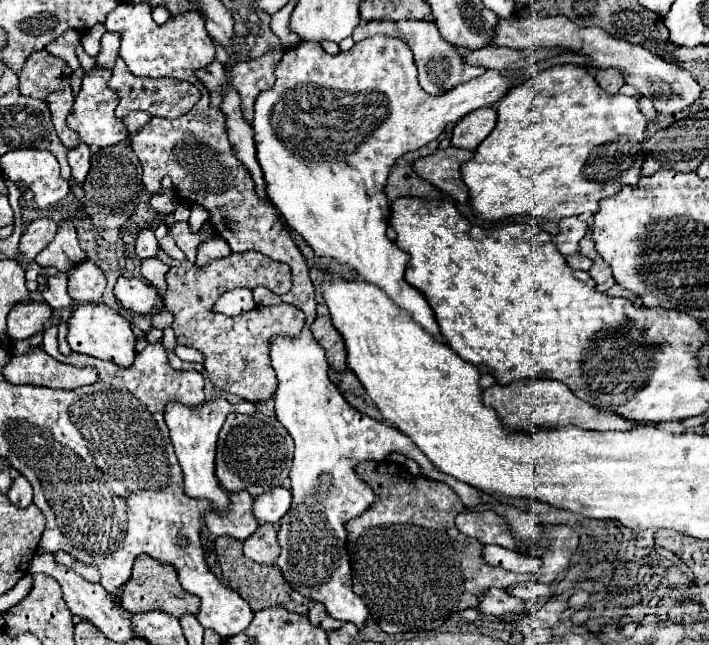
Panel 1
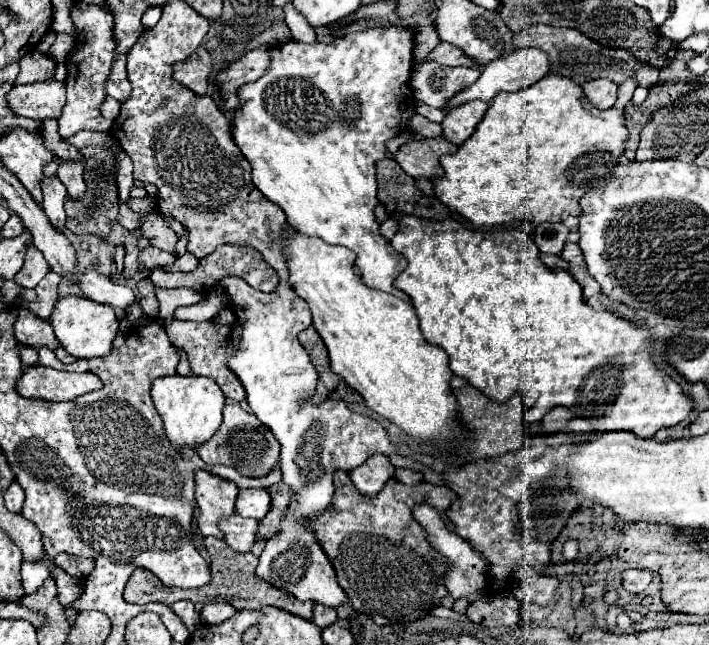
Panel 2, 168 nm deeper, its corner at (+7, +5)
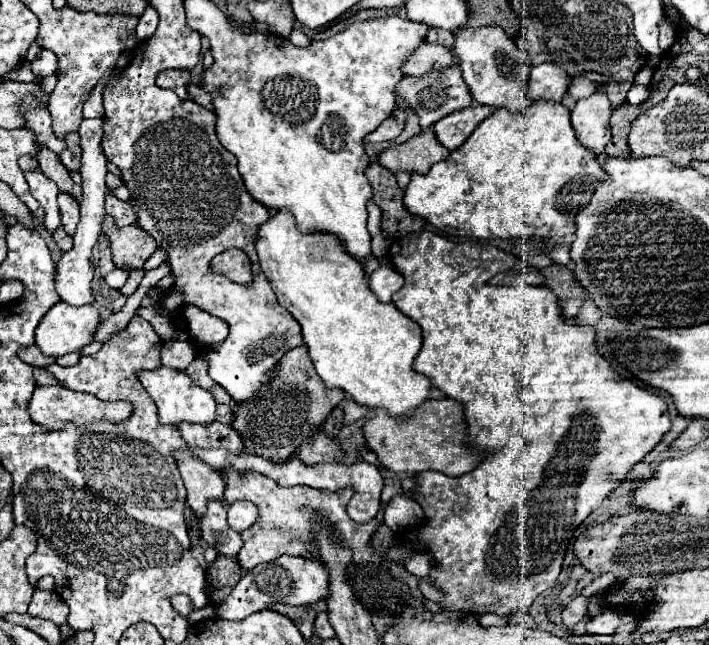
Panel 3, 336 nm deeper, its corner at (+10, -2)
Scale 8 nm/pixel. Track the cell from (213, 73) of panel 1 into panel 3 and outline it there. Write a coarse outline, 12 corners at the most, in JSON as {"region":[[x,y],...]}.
{"region":[[164,70],[156,76],[156,86],[172,90],[180,100],[186,92],[188,70]]}

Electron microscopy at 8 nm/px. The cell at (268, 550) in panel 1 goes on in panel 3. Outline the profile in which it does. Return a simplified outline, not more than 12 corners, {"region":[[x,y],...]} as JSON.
{"region":[[212,500],[200,532],[220,556],[236,558],[242,538],[226,522],[226,506]]}

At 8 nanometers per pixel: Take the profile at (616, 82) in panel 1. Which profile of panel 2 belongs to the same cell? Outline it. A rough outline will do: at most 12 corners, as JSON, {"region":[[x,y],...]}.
{"region":[[607,79],[589,81],[583,91],[599,109],[617,99],[617,85]]}

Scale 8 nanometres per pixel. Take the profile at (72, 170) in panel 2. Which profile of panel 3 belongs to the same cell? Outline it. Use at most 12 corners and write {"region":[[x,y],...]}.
{"region":[[58,194],[62,228],[74,236],[80,208],[72,196]]}

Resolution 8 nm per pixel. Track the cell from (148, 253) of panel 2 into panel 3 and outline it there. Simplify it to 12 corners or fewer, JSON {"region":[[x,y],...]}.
{"region":[[132,270],[126,284],[118,292],[122,296],[134,294],[144,270]]}

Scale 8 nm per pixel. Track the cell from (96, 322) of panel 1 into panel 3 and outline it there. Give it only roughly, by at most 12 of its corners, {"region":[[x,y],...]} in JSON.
{"region":[[58,302],[34,338],[48,356],[92,344],[96,306]]}

